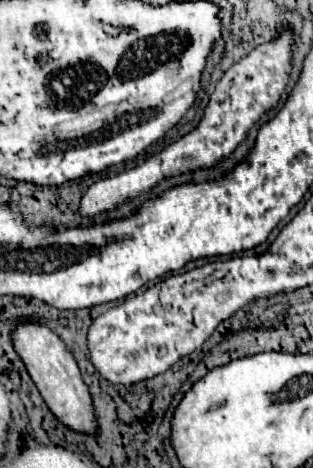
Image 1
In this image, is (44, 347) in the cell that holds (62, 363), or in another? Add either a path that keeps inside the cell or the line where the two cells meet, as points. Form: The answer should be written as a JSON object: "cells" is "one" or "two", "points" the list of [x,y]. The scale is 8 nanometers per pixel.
{"cells":"one","points":[[63,361]]}

